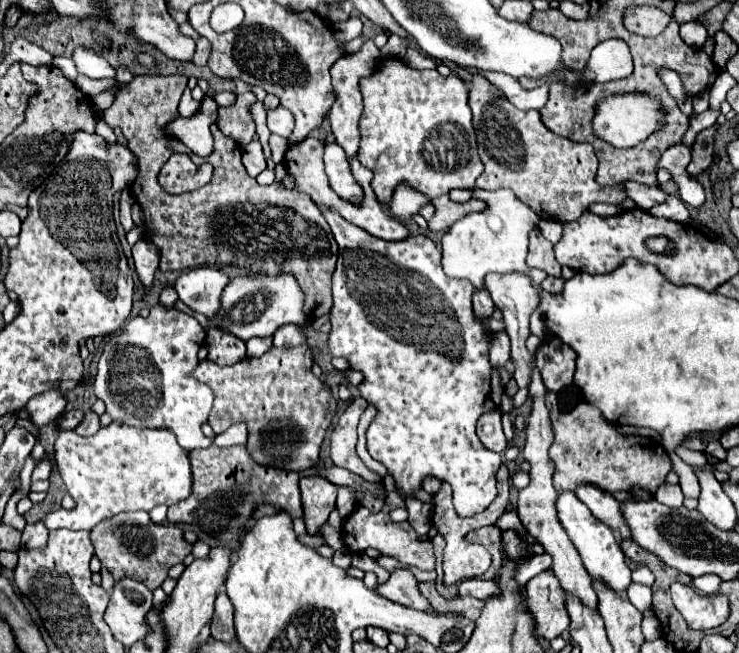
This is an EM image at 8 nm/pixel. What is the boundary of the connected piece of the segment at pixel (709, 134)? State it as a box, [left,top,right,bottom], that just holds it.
[689,123,719,177]

